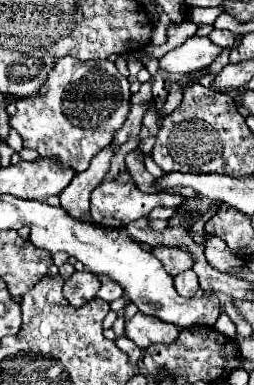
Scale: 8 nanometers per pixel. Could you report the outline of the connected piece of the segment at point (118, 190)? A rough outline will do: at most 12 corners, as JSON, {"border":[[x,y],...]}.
{"border":[[128,171],[100,183],[90,213],[106,229],[126,227],[154,207],[184,207],[186,197],[142,193]]}

